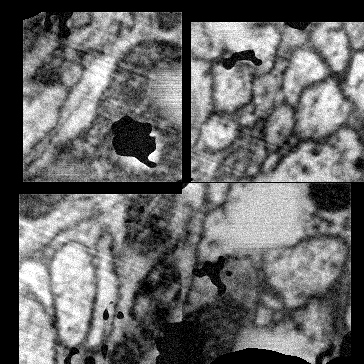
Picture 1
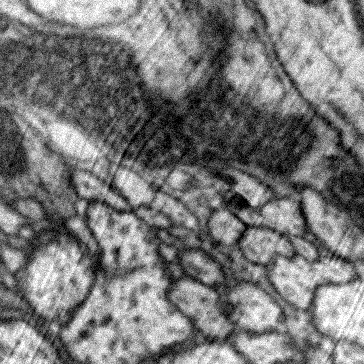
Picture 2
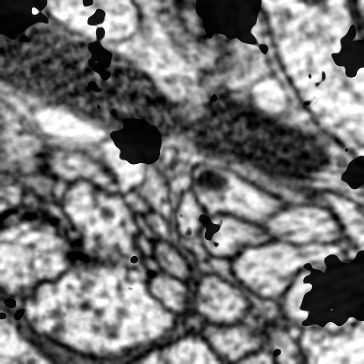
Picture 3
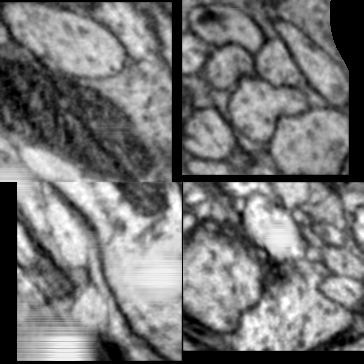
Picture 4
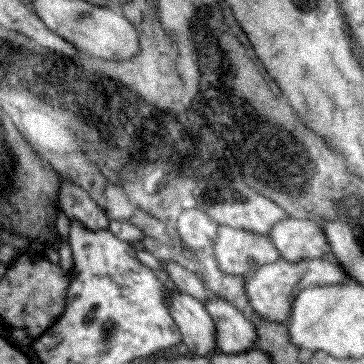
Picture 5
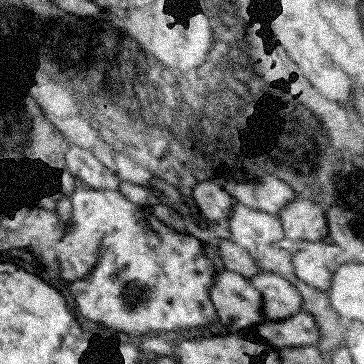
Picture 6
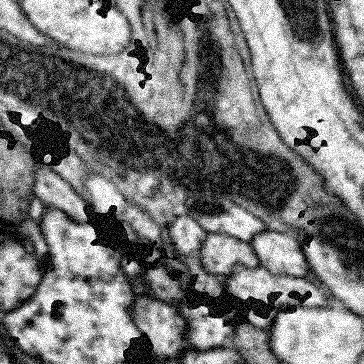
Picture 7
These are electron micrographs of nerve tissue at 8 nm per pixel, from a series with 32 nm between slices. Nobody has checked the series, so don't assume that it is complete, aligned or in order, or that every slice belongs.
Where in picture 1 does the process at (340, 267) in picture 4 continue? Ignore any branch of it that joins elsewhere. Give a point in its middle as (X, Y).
(277, 131)

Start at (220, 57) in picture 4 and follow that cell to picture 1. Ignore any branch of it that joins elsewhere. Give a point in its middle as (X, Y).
(233, 87)

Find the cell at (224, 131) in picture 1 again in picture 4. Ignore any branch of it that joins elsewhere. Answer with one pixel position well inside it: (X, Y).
(190, 57)

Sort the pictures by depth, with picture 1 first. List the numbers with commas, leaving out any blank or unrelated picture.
1, 6, 5, 7, 2, 3, 4

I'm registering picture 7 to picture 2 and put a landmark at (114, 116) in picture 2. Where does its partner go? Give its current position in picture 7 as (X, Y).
(87, 111)

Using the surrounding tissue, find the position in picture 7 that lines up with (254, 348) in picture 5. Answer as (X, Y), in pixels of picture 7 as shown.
(234, 347)

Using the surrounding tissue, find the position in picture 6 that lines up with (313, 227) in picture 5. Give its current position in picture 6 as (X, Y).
(312, 208)

